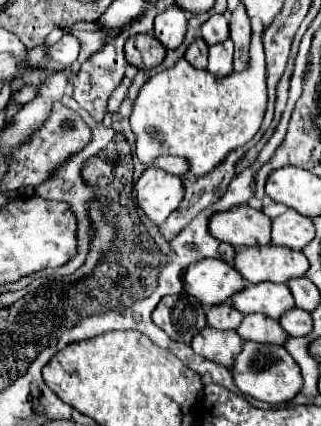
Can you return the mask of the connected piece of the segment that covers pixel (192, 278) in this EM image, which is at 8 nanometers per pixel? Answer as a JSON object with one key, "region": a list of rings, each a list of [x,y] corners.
{"region":[[[202,258],[184,272],[184,290],[202,306],[228,302],[230,296],[244,288],[240,274],[222,258]]]}

